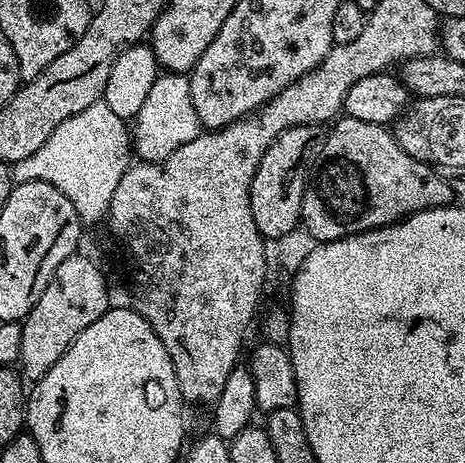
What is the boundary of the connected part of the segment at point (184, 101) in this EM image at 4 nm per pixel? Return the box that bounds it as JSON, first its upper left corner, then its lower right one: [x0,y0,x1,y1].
[131,71,202,164]

